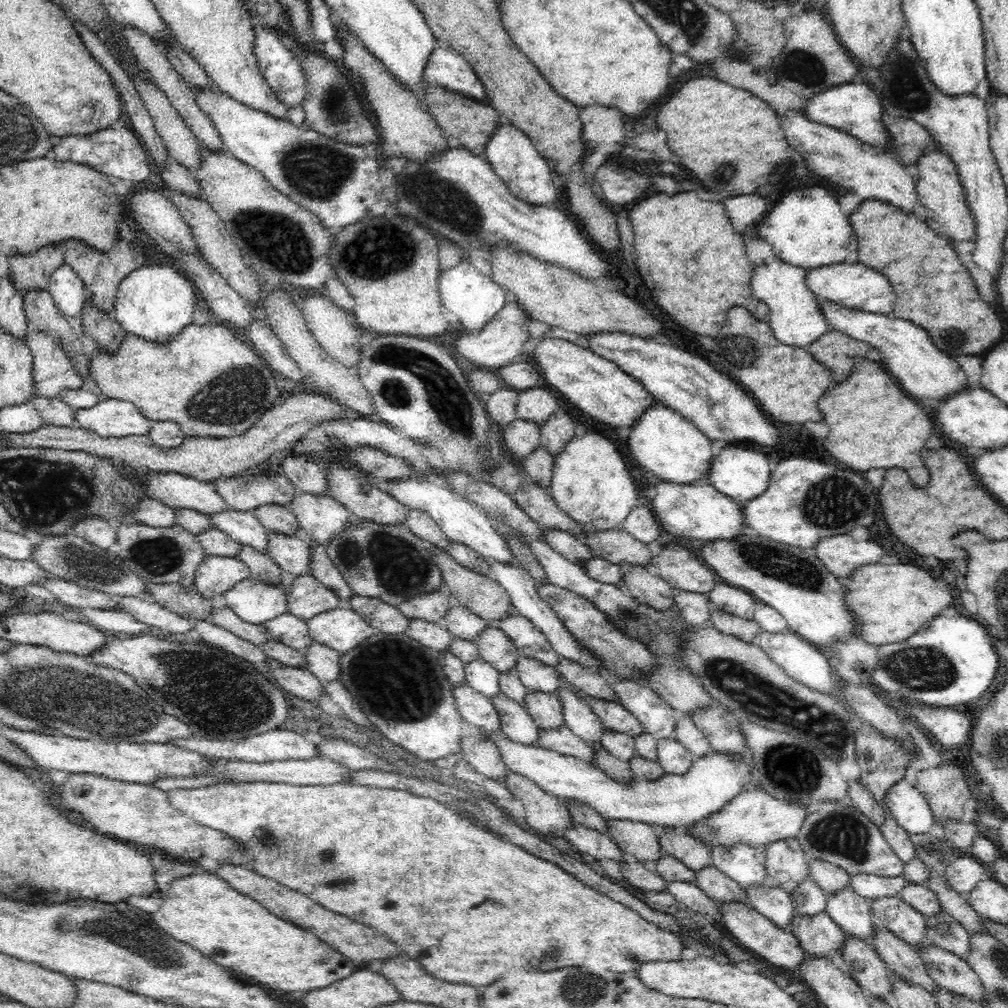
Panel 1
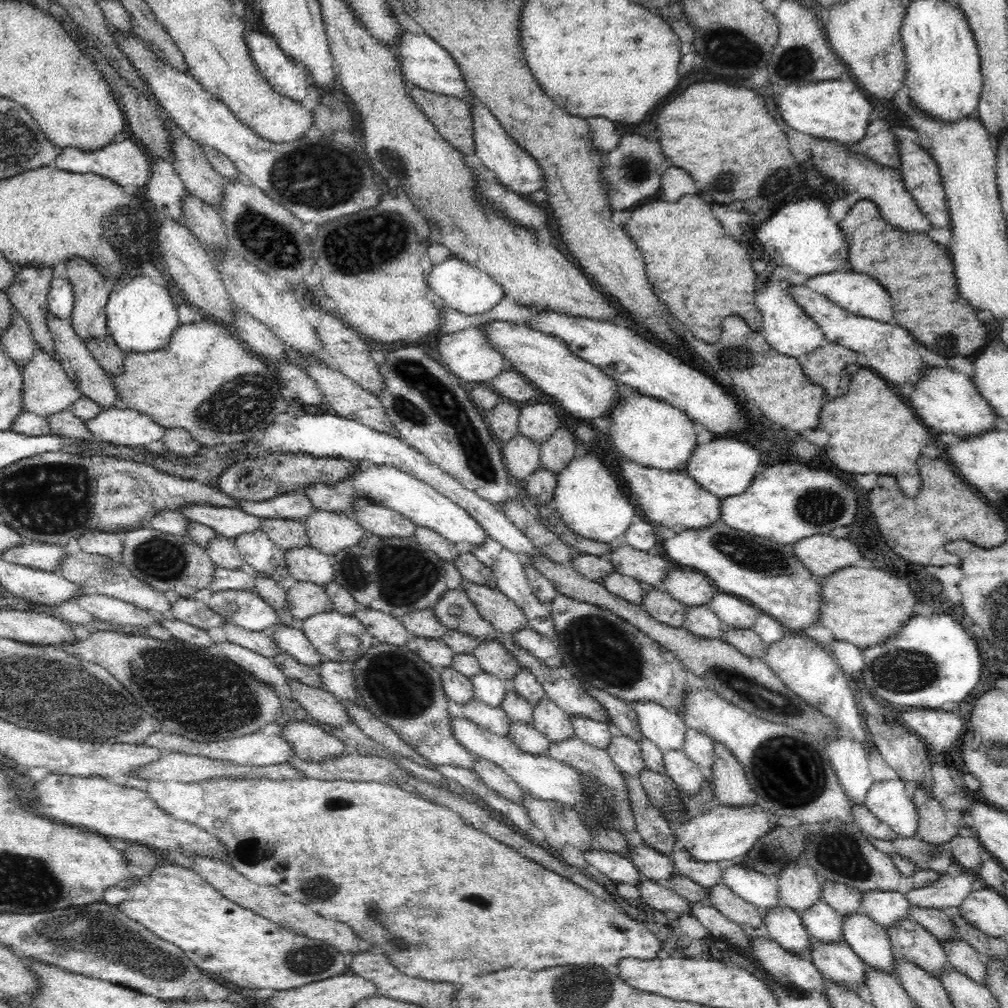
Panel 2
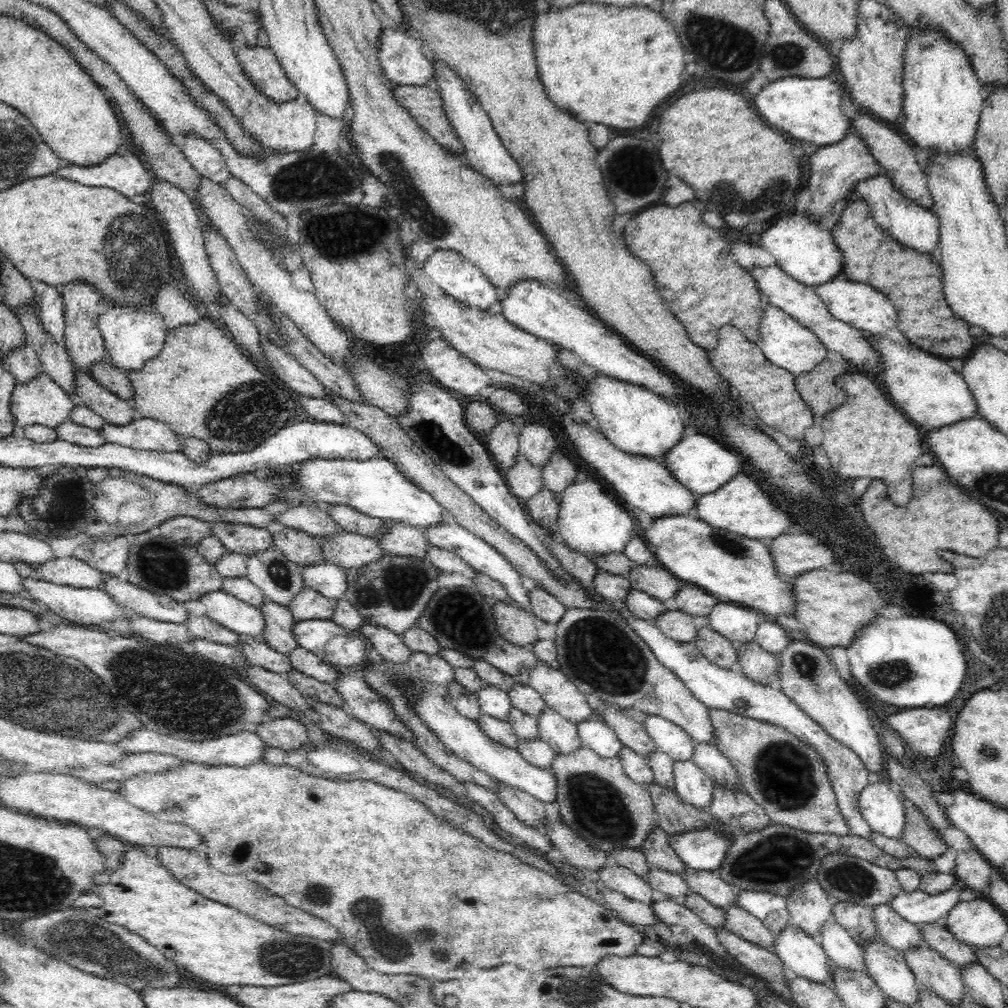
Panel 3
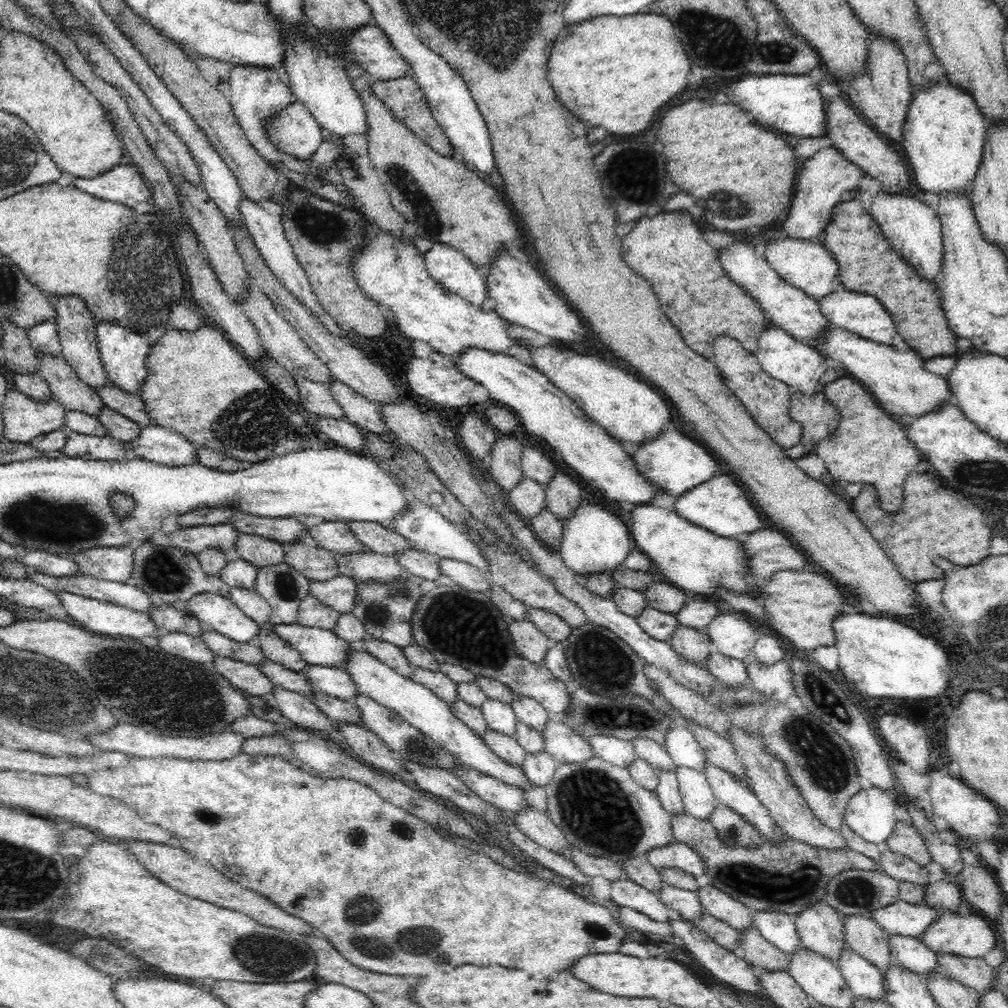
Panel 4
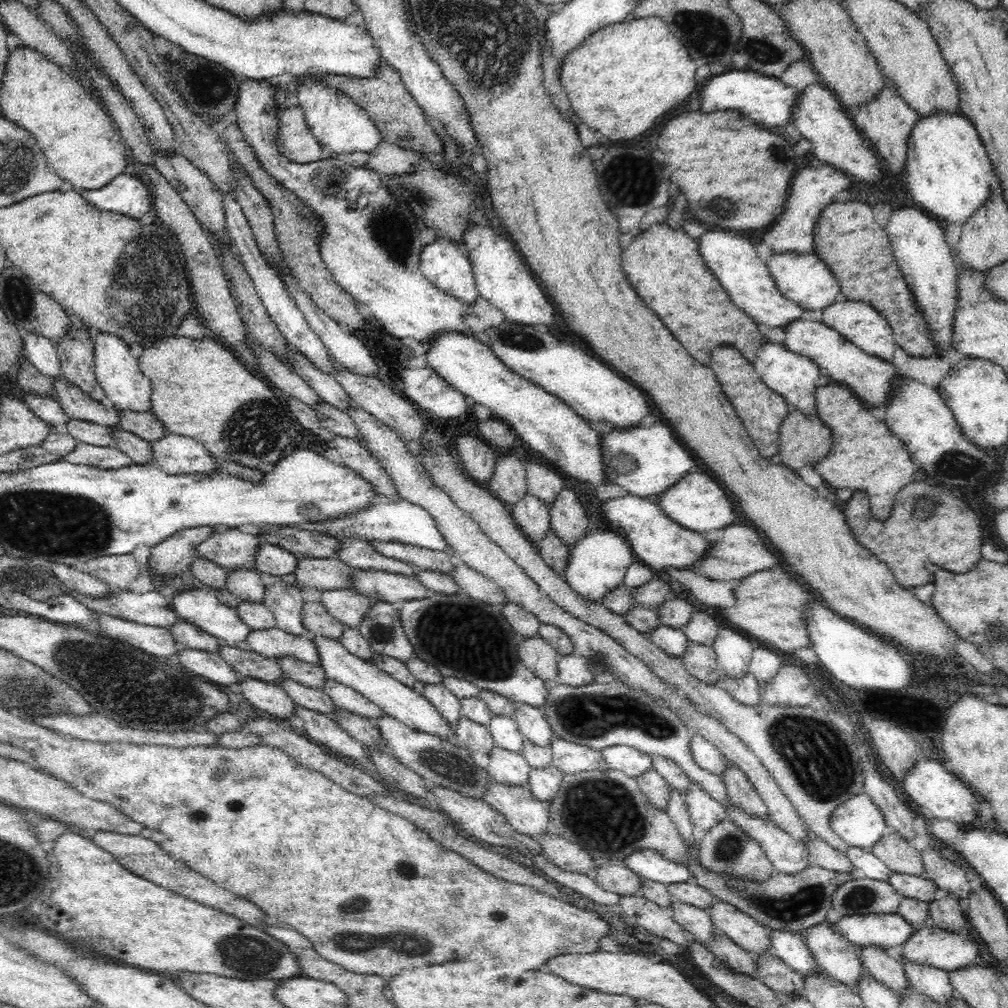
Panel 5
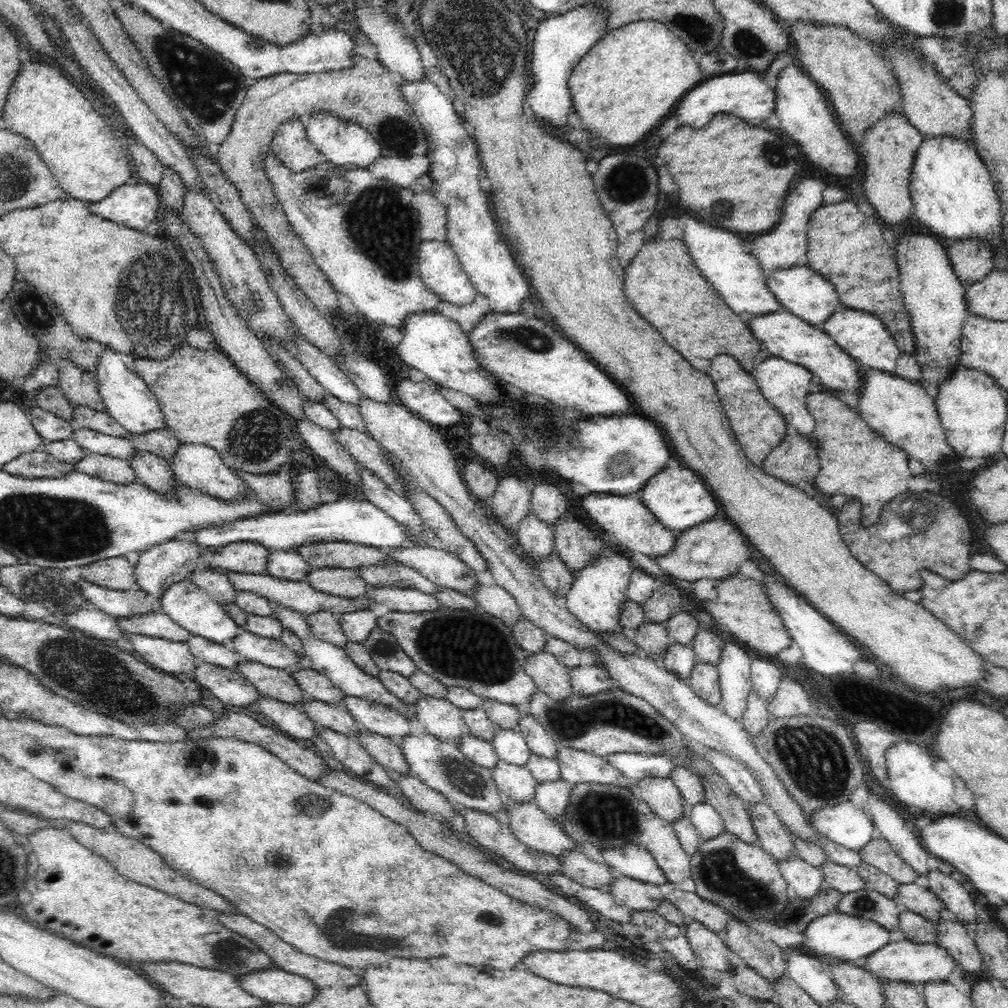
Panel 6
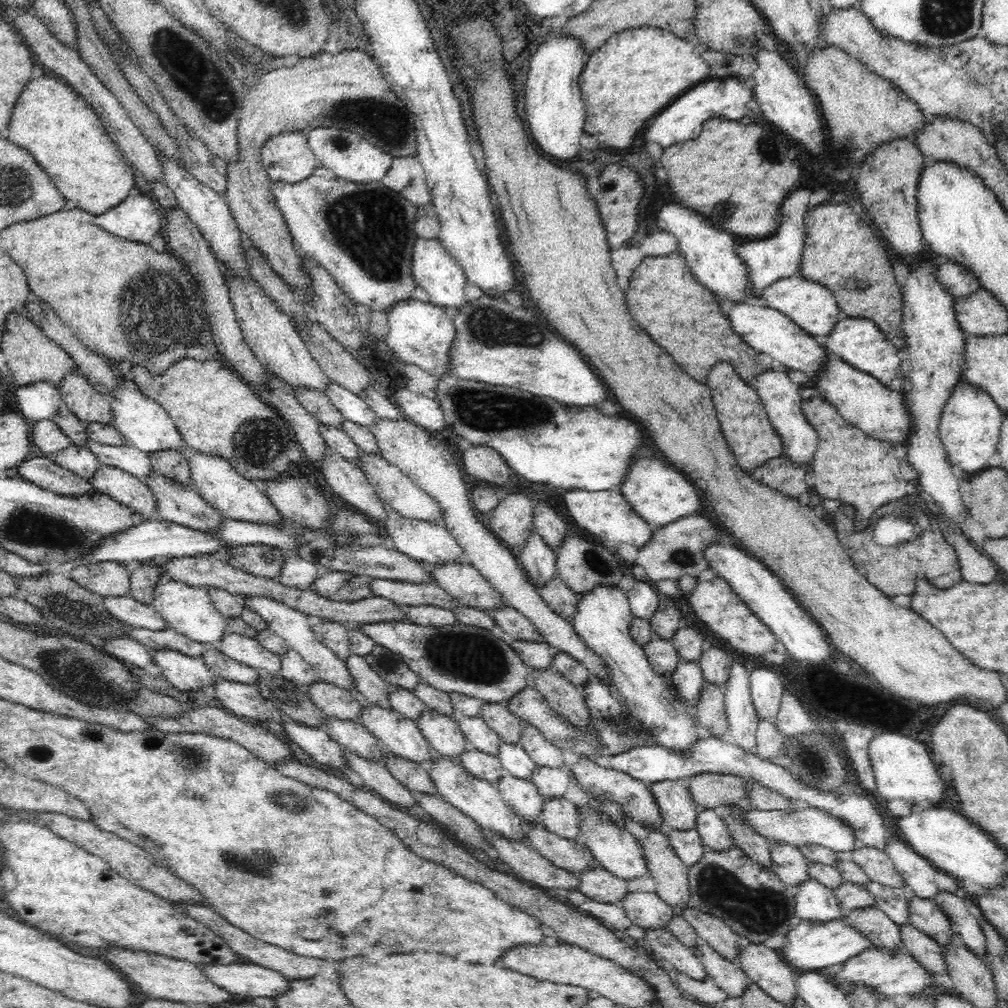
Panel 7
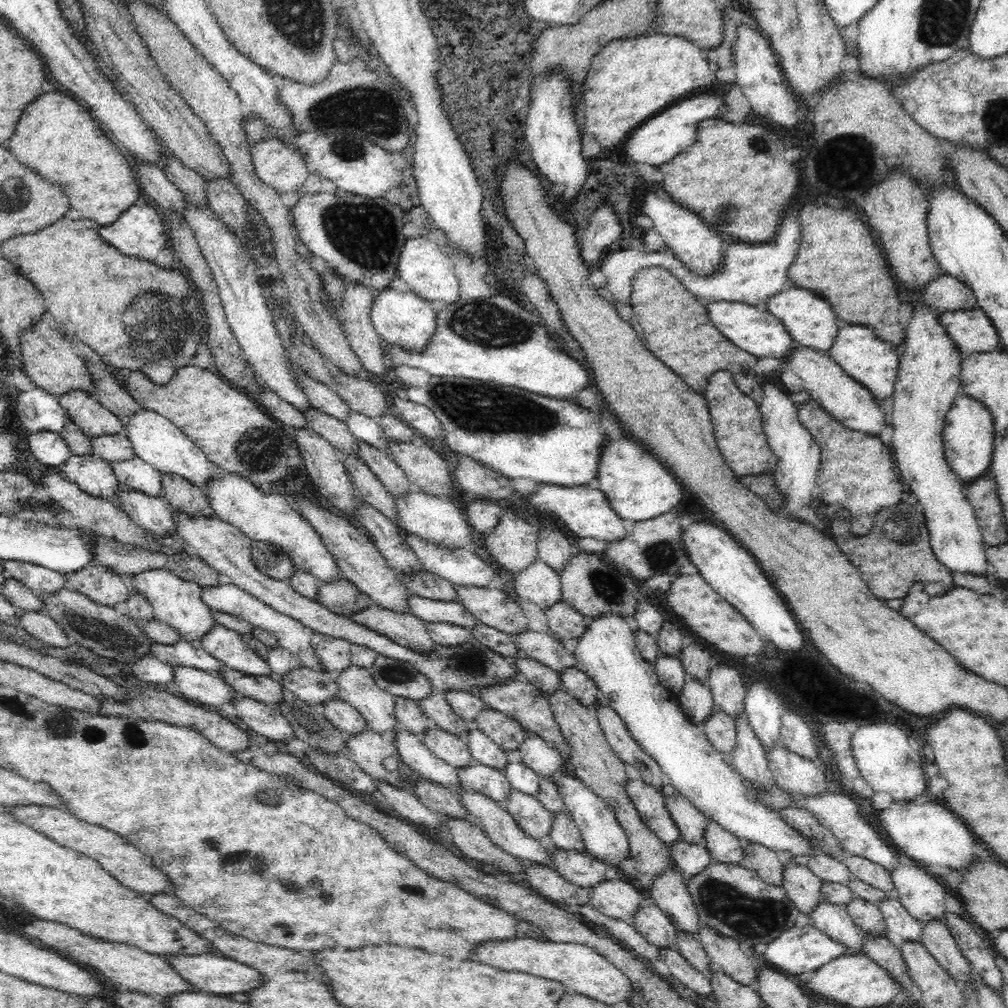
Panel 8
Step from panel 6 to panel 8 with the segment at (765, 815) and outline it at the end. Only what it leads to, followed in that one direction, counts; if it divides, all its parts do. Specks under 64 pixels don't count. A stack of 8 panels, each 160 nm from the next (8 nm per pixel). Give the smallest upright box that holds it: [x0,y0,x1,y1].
[783,855,822,914]

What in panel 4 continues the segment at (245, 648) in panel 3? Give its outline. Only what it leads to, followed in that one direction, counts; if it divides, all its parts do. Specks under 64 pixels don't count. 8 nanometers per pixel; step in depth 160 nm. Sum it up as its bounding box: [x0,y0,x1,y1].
[259,658,315,697]

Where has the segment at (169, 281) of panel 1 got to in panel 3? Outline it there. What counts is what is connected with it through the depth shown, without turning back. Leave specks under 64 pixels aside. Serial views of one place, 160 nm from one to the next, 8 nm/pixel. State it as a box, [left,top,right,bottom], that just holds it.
[97,301,168,373]

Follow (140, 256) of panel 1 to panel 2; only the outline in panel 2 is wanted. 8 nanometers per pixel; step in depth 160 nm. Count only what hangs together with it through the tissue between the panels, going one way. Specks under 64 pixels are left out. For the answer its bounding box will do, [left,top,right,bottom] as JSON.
[65,257,122,342]

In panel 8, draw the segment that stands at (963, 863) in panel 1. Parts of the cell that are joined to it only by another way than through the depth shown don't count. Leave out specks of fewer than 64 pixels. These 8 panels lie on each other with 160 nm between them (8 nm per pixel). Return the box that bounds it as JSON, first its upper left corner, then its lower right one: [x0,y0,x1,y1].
[760,924,847,974]

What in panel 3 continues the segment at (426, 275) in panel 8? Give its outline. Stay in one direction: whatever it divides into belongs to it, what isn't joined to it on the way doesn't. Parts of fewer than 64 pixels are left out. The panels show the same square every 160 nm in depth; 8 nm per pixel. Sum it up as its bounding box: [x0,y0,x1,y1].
[423,249,497,311]

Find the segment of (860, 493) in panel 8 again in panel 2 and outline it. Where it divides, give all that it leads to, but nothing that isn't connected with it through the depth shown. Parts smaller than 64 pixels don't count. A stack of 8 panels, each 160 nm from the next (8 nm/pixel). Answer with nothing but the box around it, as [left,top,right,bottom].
[819,367,931,498]

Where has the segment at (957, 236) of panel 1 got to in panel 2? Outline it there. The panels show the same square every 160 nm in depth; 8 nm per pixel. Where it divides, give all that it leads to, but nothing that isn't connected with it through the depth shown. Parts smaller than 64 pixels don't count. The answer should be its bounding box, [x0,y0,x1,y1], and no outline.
[897,139,952,228]

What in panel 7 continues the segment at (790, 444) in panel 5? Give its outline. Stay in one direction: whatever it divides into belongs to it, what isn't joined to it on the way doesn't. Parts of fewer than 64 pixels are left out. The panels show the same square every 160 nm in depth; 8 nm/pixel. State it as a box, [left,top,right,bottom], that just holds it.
[748,454,811,498]

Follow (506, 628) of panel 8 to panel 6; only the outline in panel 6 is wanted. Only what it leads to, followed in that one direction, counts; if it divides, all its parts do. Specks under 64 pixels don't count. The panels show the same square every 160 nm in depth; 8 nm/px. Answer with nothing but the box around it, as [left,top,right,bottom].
[387,547,479,597]

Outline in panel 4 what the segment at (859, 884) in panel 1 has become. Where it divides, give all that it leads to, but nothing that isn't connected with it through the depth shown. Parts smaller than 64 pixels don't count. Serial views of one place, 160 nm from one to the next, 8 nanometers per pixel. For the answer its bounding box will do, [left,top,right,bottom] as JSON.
[888,934,939,977]

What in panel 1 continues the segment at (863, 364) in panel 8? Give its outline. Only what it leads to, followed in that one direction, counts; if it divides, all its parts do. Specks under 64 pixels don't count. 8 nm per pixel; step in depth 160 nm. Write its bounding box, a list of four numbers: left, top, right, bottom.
[807,262,894,314]

